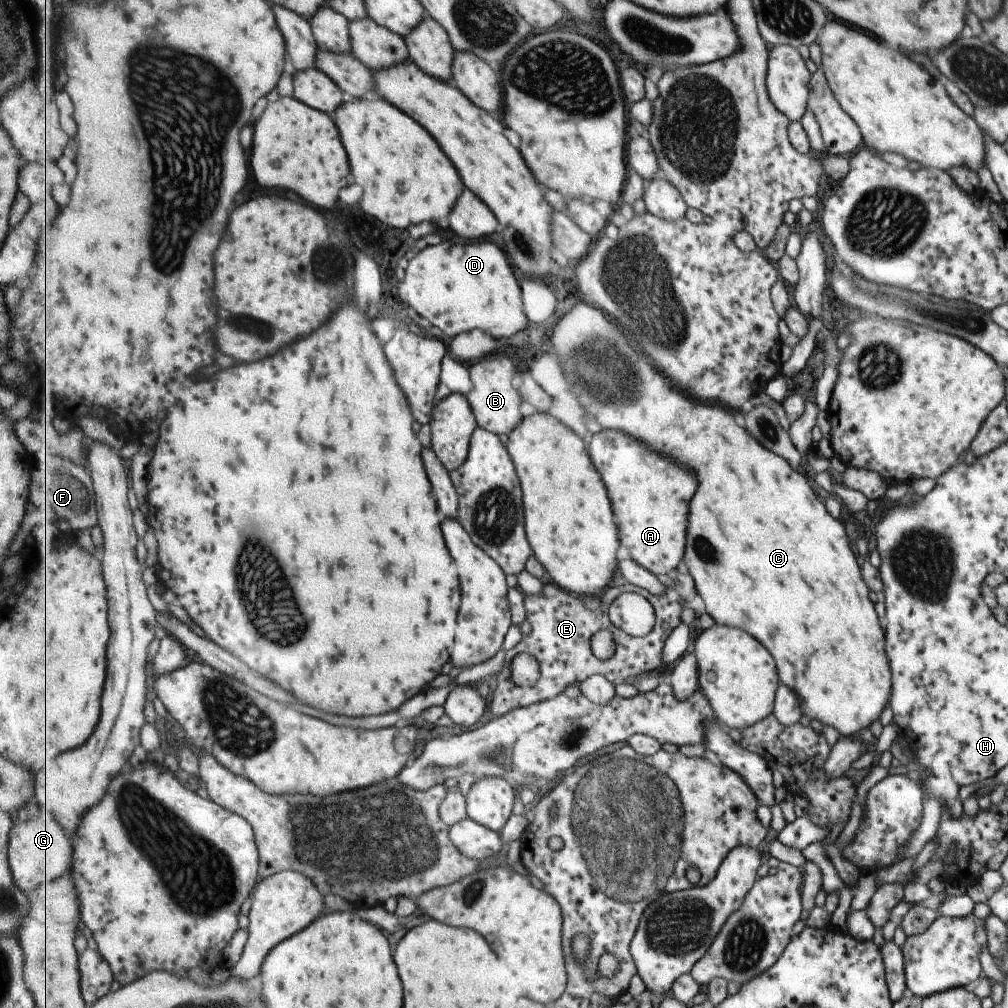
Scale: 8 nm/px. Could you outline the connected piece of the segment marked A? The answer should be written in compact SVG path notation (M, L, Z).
M603 429L595 433L589 451L595 466L603 470L621 531L621 544L628 547L631 558L655 576L669 574L673 568L682 566L689 533L689 502L697 492L695 474L623 431Z

